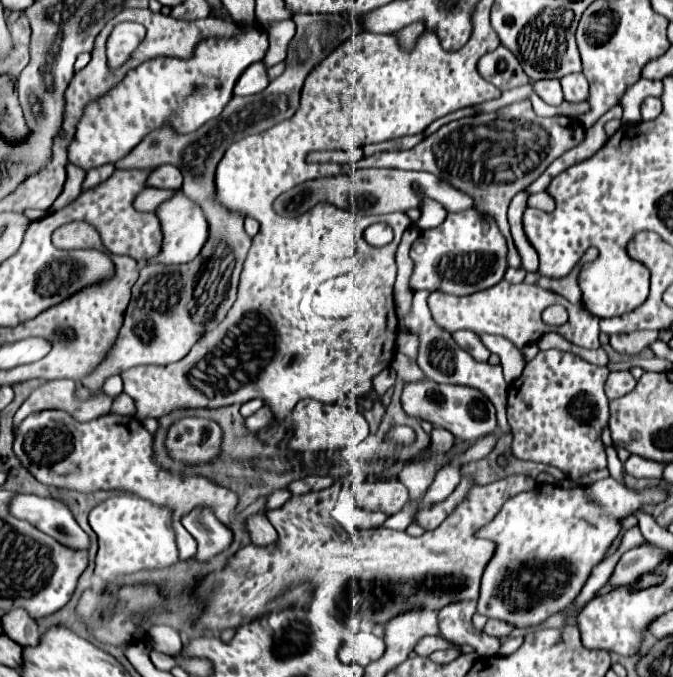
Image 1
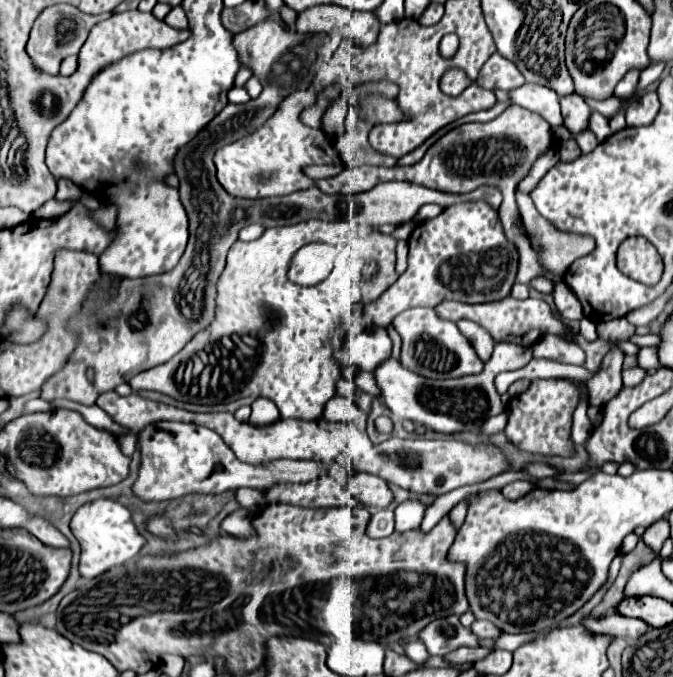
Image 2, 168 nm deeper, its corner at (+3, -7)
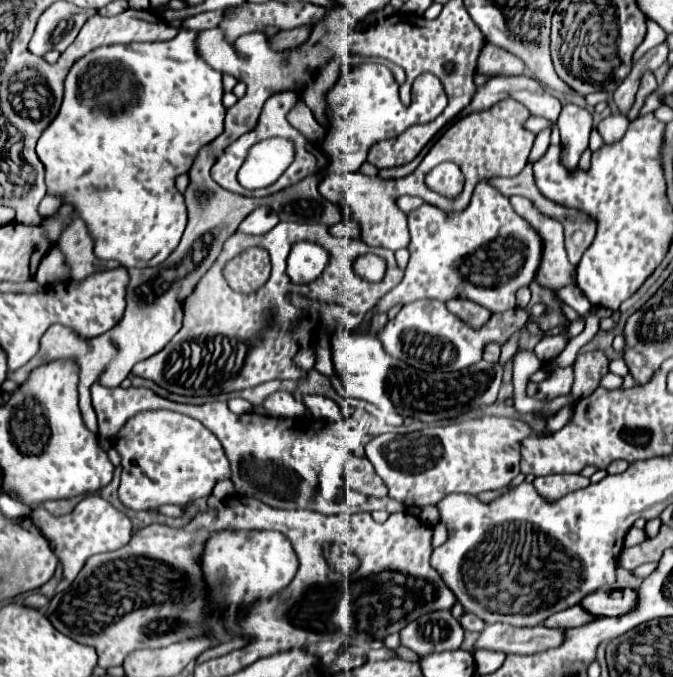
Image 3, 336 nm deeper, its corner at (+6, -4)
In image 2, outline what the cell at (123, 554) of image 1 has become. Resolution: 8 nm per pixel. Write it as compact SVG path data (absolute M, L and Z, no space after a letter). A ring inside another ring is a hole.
M108 498L94 500L94 502L88 502L82 508L78 508L78 512L74 514L74 518L70 522L70 528L82 544L80 574L84 578L96 578L96 576L108 572L112 566L122 566L124 562L138 556L138 552L146 544L146 538L138 532L138 528L132 522L130 510L126 506L122 506L120 502L108 500Z

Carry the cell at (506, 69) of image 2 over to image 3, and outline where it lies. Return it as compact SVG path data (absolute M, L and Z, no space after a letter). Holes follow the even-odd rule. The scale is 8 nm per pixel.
M487 43L479 55L477 71L483 75L521 75L523 61L509 51Z

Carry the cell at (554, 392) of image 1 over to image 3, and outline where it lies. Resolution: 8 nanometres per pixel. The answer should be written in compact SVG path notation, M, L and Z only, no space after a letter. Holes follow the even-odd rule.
M545 367L547 379L541 383L527 383L527 395L535 399L555 399L567 395L573 385L573 367Z

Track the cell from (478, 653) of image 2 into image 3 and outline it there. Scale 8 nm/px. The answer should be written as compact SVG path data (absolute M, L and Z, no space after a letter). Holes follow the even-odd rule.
M503 623L487 625L481 633L475 649L491 649L503 653L519 653L519 655L533 655L539 651L547 651L559 647L565 641L563 627L509 627Z

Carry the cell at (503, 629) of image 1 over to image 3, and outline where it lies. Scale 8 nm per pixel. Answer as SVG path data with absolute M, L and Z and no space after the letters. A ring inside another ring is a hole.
M463 613L463 617L459 619L459 623L461 623L461 627L465 629L465 631L483 631L483 627L485 627L485 623L477 617L477 615L473 615L473 613Z

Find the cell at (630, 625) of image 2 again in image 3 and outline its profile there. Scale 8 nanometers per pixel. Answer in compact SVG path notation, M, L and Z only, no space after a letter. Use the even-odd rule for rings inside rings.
M569 607L569 609L559 611L557 615L551 615L549 619L545 619L545 625L547 627L565 627L565 629L571 629L571 627L581 627L581 625L593 621L593 619L597 619L597 617L587 613L583 607Z

